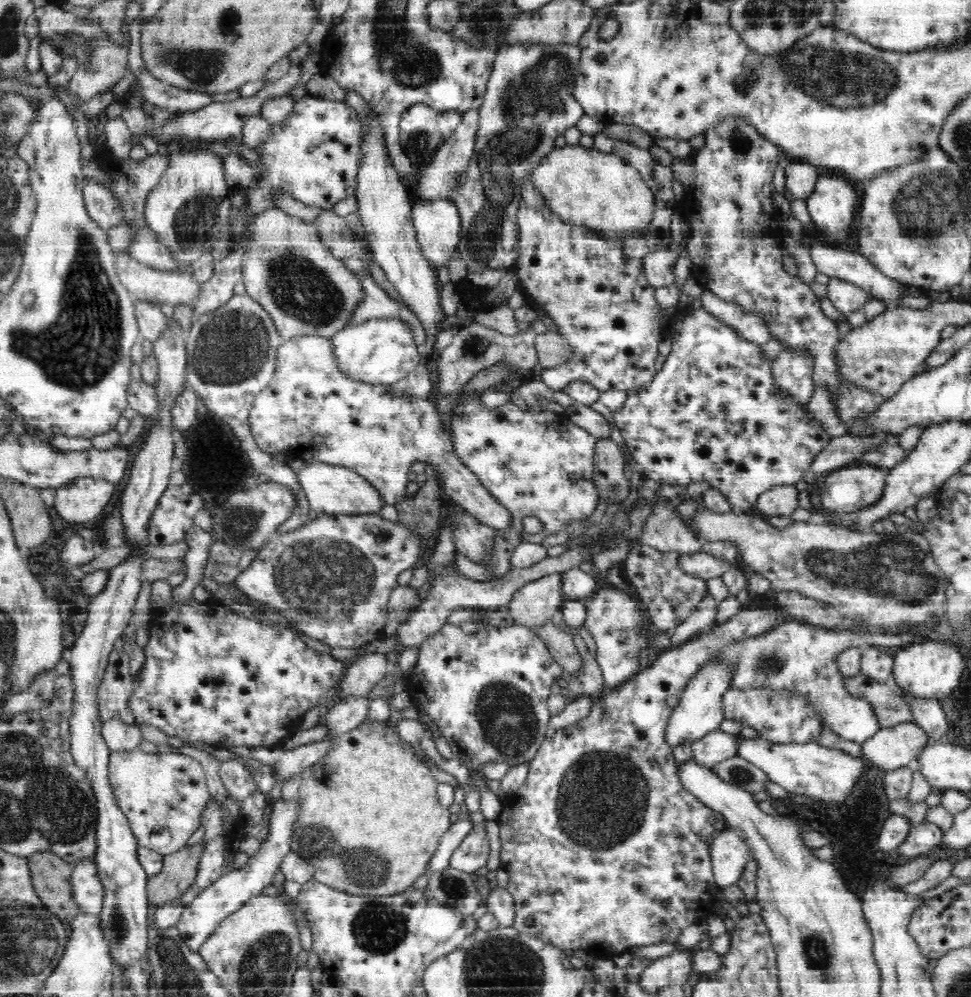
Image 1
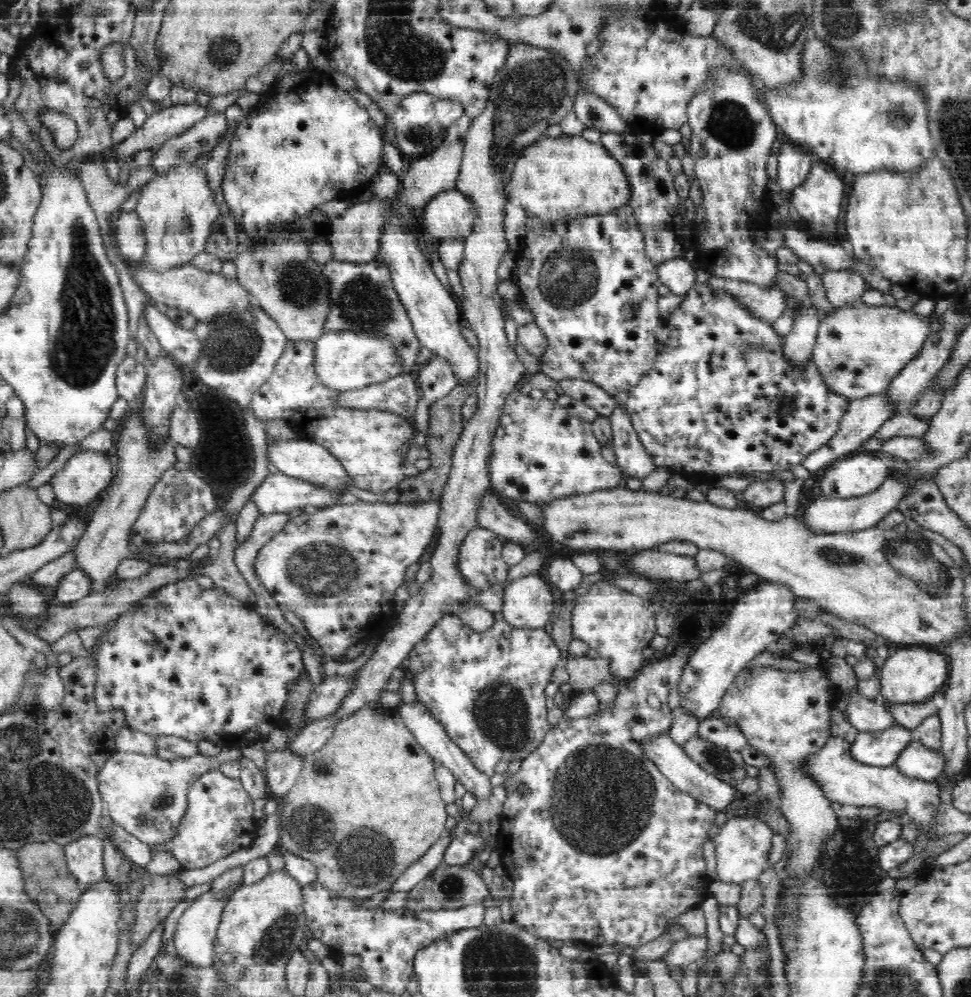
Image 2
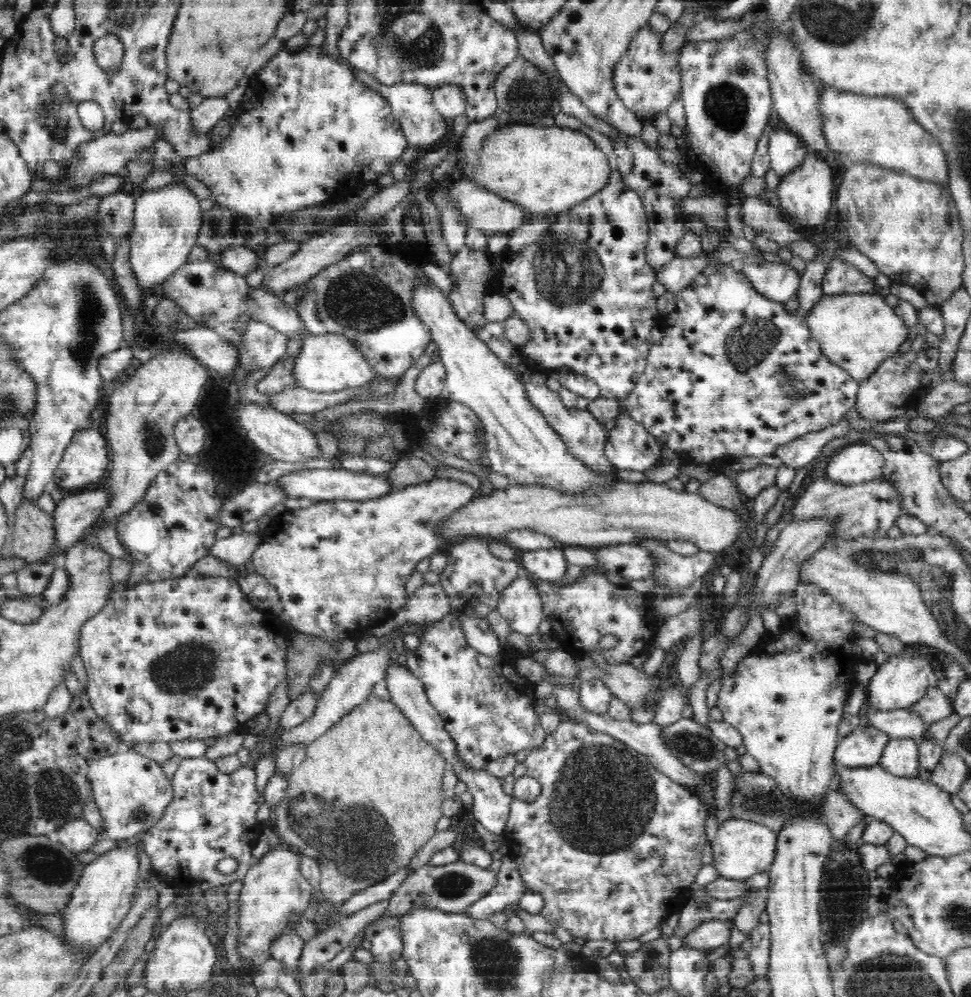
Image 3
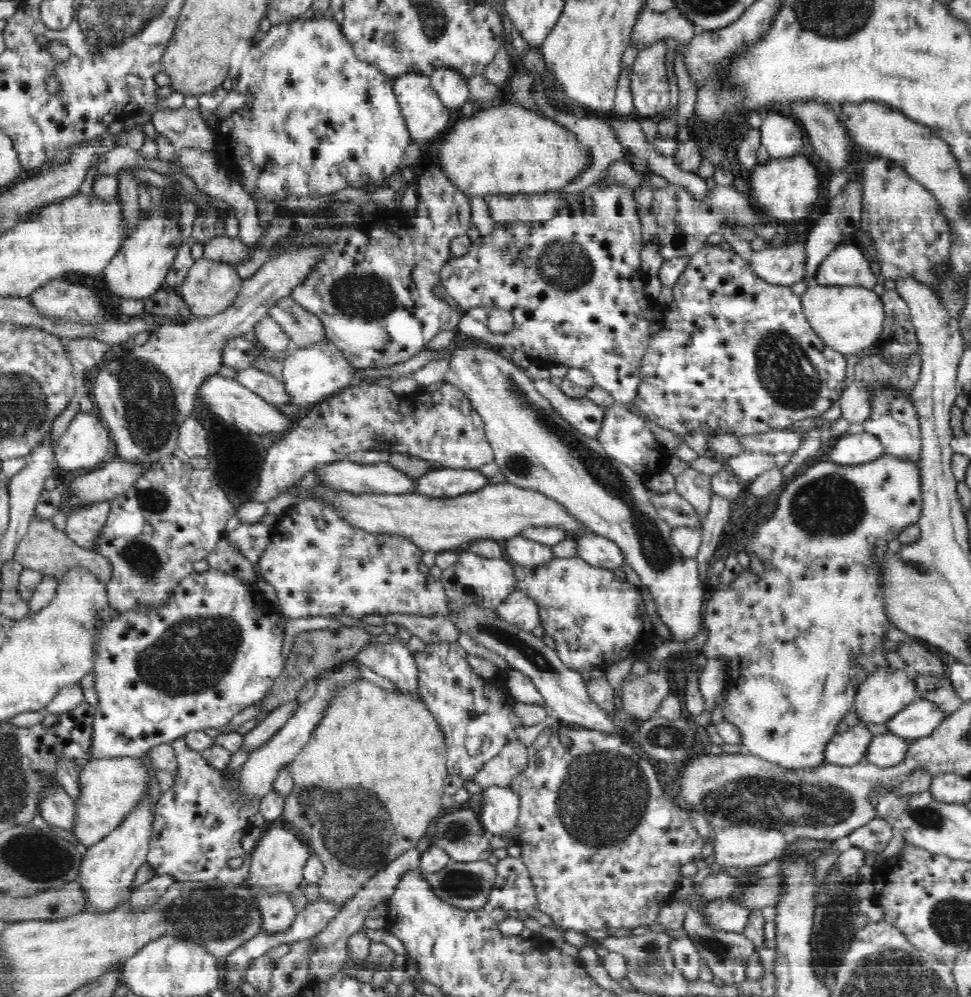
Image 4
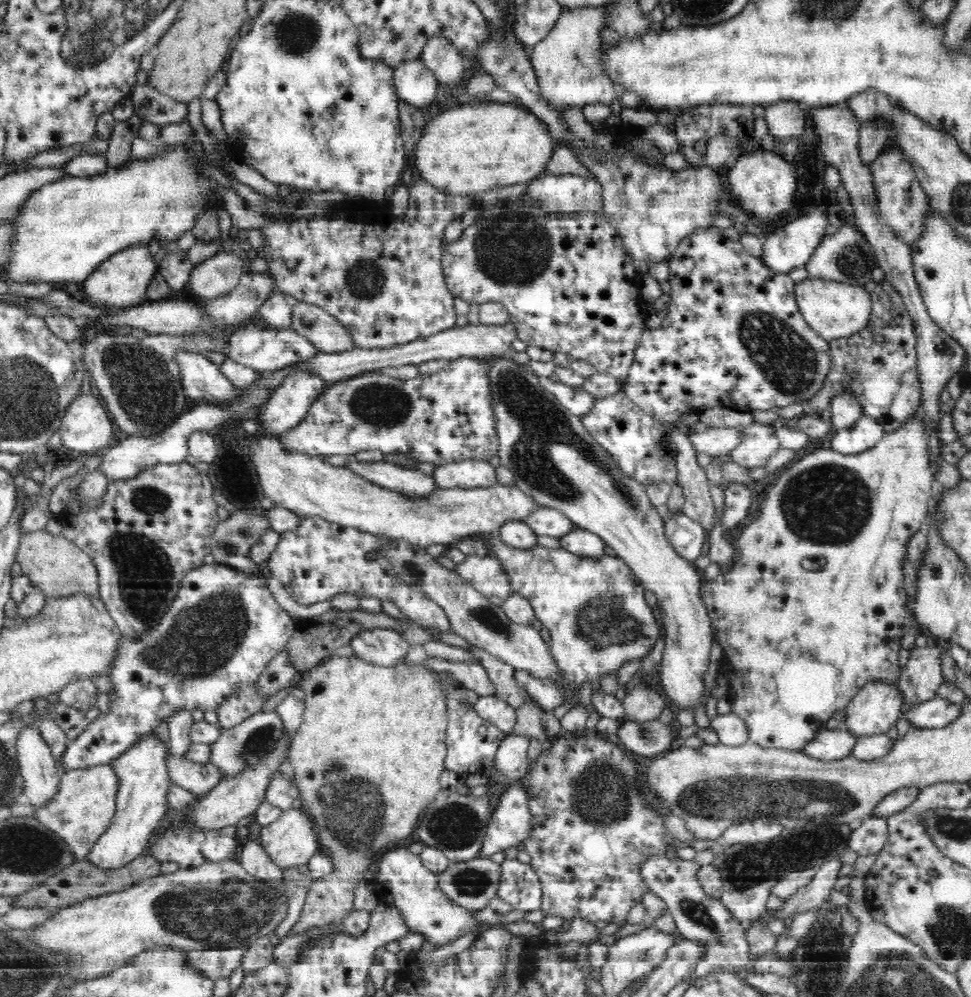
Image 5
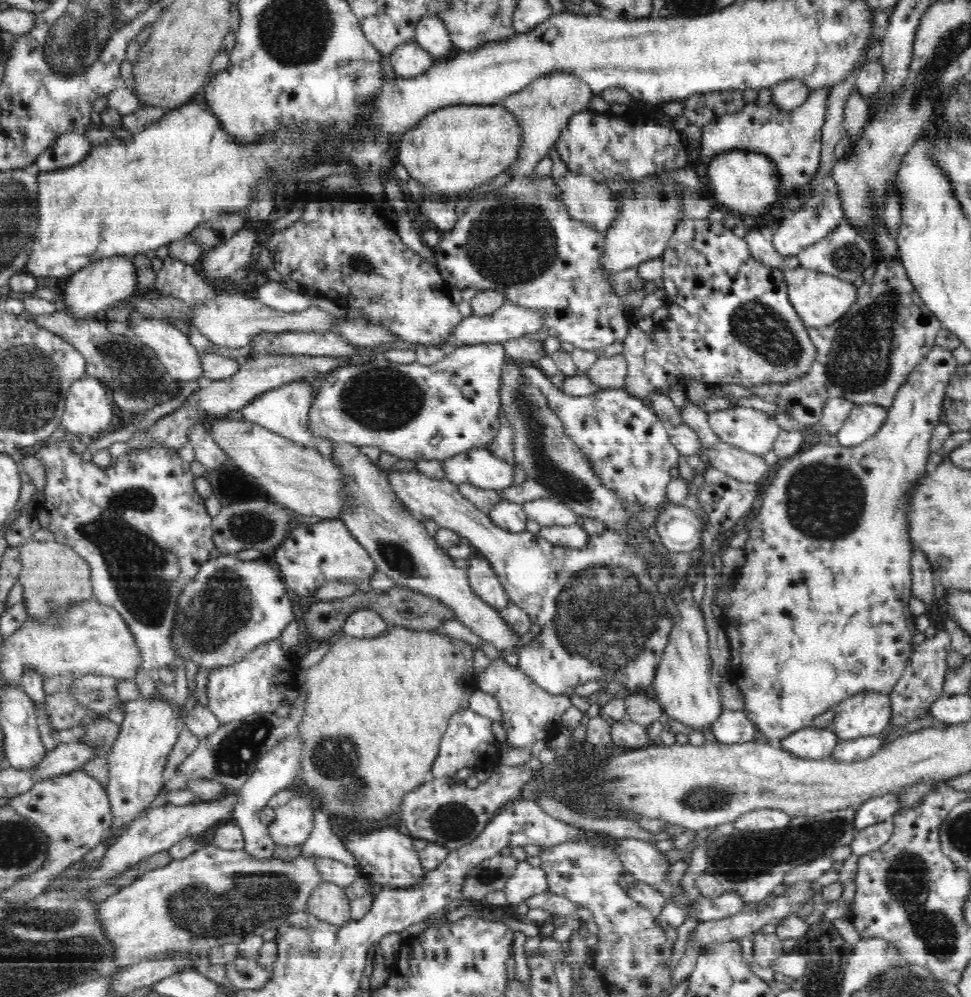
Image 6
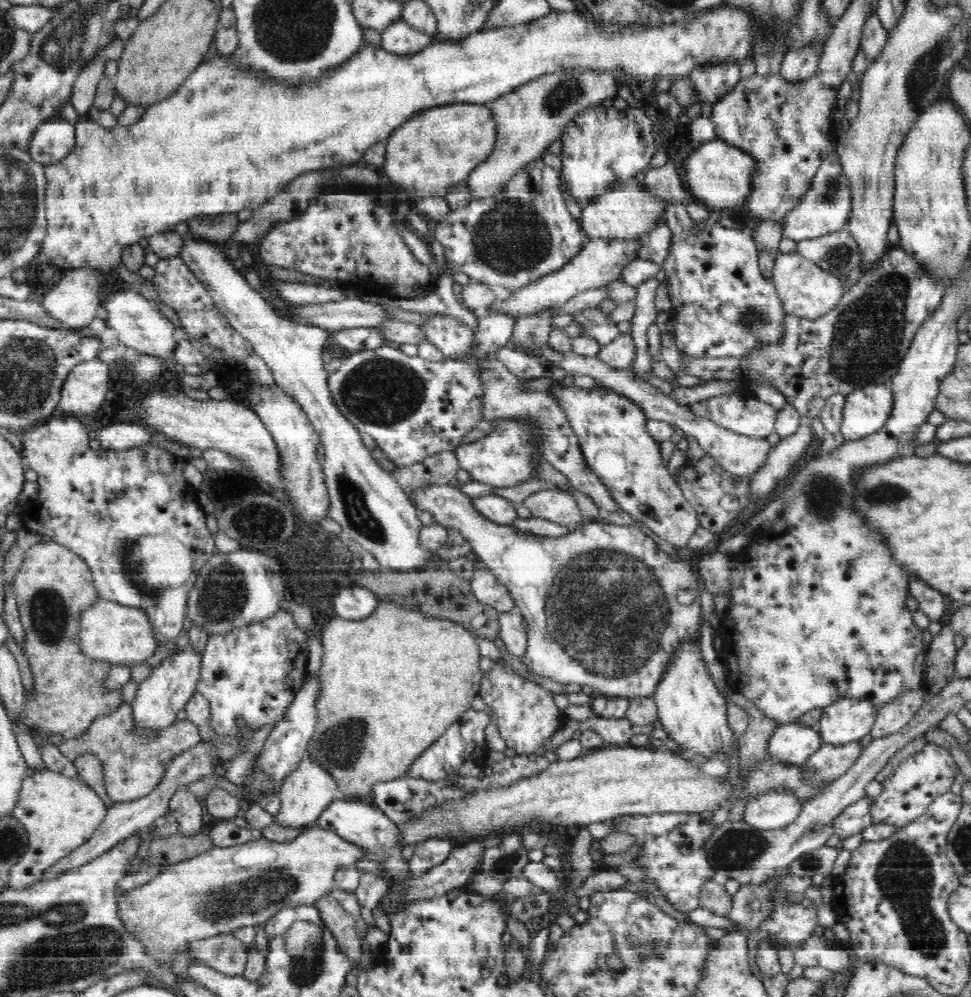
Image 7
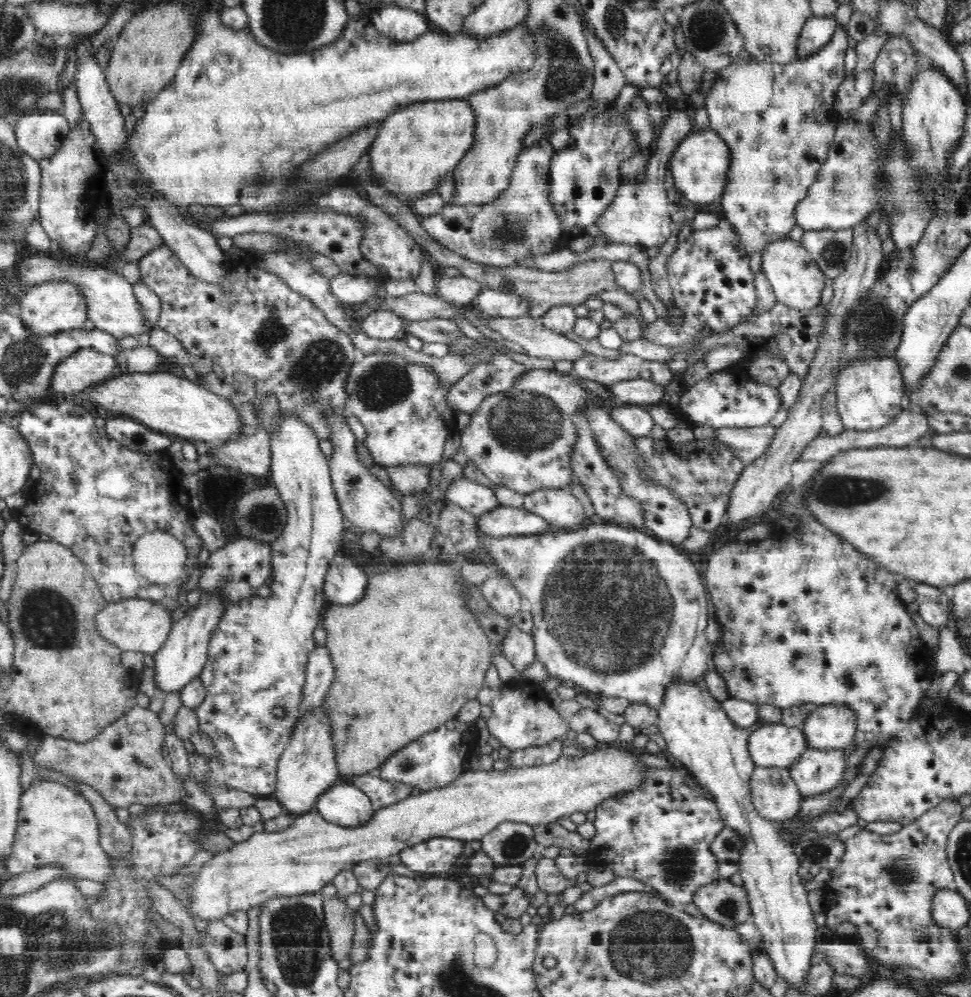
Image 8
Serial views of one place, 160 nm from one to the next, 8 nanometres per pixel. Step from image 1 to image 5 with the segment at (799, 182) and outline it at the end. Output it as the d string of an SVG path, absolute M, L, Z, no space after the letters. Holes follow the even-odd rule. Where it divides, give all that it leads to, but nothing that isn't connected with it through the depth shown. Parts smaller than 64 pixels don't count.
M778 101L765 108L764 119L768 123L770 136L775 140L792 140L804 134L807 110L802 109L796 101Z

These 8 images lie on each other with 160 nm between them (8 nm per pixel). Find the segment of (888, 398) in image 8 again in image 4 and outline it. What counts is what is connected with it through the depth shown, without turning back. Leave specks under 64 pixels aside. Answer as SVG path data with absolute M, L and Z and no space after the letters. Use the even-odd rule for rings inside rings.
M844 433L830 450L830 461L836 465L864 465L876 461L883 453L882 443L874 434Z

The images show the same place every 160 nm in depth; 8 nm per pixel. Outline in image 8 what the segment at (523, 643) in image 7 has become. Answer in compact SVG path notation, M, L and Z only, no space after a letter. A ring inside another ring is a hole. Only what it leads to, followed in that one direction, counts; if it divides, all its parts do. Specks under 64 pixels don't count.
M511 624L511 630L502 644L503 656L510 660L520 674L536 661L533 636L522 632L514 624Z

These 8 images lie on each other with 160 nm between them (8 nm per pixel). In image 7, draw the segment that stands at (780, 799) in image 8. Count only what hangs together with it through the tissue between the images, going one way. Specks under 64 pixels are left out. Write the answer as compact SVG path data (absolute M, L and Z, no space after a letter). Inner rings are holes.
M777 792L762 793L760 797L756 797L753 801L747 802L743 819L746 824L760 830L781 829L788 826L800 814L802 805L798 801L798 797L794 797L794 793Z

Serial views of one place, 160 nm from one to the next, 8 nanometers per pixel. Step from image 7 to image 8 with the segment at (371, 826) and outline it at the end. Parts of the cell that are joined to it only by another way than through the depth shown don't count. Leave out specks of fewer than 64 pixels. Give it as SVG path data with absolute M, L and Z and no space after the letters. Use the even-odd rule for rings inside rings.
M342 782L322 793L314 810L326 821L348 829L365 825L376 814L365 792L357 786Z

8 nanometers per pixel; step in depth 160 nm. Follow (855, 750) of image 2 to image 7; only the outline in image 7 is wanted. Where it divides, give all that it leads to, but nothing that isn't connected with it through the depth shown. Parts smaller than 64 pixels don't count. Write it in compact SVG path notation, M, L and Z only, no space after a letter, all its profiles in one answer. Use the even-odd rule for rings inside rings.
M794 722L779 724L768 743L767 753L774 762L803 764L822 748L822 736L814 728Z

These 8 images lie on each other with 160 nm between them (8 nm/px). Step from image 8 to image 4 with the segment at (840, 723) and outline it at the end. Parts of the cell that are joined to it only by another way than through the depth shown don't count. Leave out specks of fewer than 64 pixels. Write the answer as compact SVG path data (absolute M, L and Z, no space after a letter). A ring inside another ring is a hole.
M910 669L878 670L858 688L854 708L861 724L886 724L894 714L918 700Z

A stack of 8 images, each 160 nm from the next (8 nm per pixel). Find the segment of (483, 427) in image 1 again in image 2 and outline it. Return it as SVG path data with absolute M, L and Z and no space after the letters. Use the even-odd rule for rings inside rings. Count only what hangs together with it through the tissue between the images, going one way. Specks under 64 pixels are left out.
M516 389L506 398L498 430L491 438L487 472L496 492L500 490L512 500L526 500L544 508L560 497L613 489L624 475L602 456L592 423L570 415L556 401L535 400Z

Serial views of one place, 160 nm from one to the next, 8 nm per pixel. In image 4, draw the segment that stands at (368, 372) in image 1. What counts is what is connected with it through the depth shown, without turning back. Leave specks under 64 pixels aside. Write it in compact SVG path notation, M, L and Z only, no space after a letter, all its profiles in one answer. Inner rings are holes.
M331 341L316 342L312 346L302 348L292 347L282 362L281 381L290 396L292 405L302 407L302 410L310 409L320 400L325 400L328 396L360 382L356 378L357 368Z

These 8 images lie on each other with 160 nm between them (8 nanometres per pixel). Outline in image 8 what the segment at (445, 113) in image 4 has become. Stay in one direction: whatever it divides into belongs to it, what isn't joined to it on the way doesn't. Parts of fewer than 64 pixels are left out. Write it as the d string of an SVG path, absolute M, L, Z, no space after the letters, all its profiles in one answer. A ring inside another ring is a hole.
M394 4L371 13L370 17L379 33L398 42L414 41L428 31L425 15Z

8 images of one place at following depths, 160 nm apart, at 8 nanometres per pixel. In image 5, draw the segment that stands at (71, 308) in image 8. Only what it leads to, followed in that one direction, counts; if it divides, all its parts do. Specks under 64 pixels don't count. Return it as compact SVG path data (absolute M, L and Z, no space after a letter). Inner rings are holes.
M131 246L131 248L109 257L82 282L82 290L84 290L86 298L92 304L102 304L102 306L114 304L116 308L131 307L139 304L140 300L145 300L144 296L147 296L146 290L149 288L149 282L159 268L150 254L152 254L152 250L148 252L144 246Z

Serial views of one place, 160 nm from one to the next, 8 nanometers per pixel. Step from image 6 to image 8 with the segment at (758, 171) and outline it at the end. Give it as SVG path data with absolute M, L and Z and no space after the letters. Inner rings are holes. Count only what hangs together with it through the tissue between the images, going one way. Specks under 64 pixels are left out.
M714 130L696 131L674 148L674 154L668 162L674 185L682 197L698 204L710 204L725 196L726 186L729 185L729 166L733 160L730 148L720 139Z

